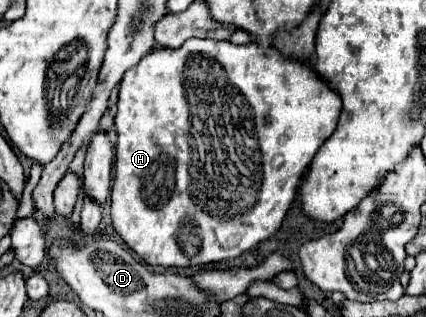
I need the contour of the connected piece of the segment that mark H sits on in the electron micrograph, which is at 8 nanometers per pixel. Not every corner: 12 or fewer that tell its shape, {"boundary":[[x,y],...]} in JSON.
{"boundary":[[255,43],[123,75],[111,225],[147,265],[283,223],[341,99]]}

